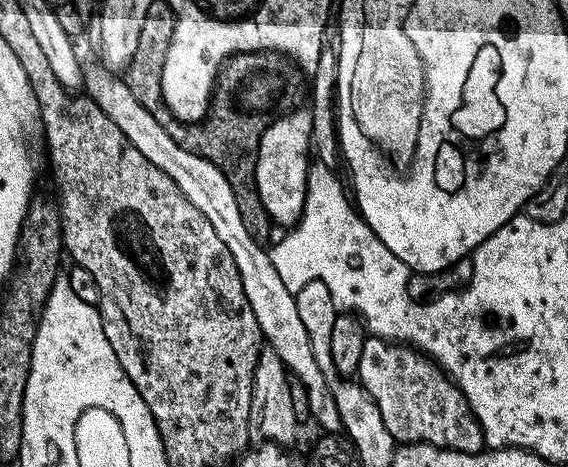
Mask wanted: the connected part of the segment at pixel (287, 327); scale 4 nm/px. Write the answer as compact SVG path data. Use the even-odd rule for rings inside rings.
M103 65L92 68L89 66L84 73L83 90L89 99L96 102L98 109L102 109L102 113L106 113L106 117L110 117L110 121L114 121L114 125L118 125L122 133L126 133L130 145L134 145L134 149L138 149L138 153L142 153L142 157L146 157L150 165L158 165L158 169L162 169L162 173L166 173L166 177L170 177L170 181L174 181L174 185L178 185L178 189L186 193L186 201L190 201L190 205L194 205L194 209L198 209L198 213L202 213L202 217L206 217L206 221L214 225L214 233L218 233L226 249L230 249L230 257L234 257L234 265L238 265L238 277L242 277L246 301L250 301L250 309L254 309L254 317L258 317L263 342L278 353L278 357L282 357L291 378L302 381L314 423L325 427L325 432L339 432L341 425L338 405L334 405L326 377L322 369L318 369L318 361L314 361L310 333L306 333L306 325L302 325L295 294L286 289L282 277L278 277L278 269L274 269L271 254L265 248L264 251L260 248L263 246L257 239L250 237L246 224L242 221L242 213L238 213L238 201L234 201L234 189L230 189L230 181L226 181L226 177L222 177L222 173L214 165L210 165L210 161L194 153L186 153L186 149L182 149L182 145L178 145L178 141L174 141L174 137L170 137L170 133L166 133L166 129L162 129L162 125L158 125L158 121L154 121L154 117L150 117L146 109L142 109L142 104L136 100L134 93L130 93L117 72L110 71Z

